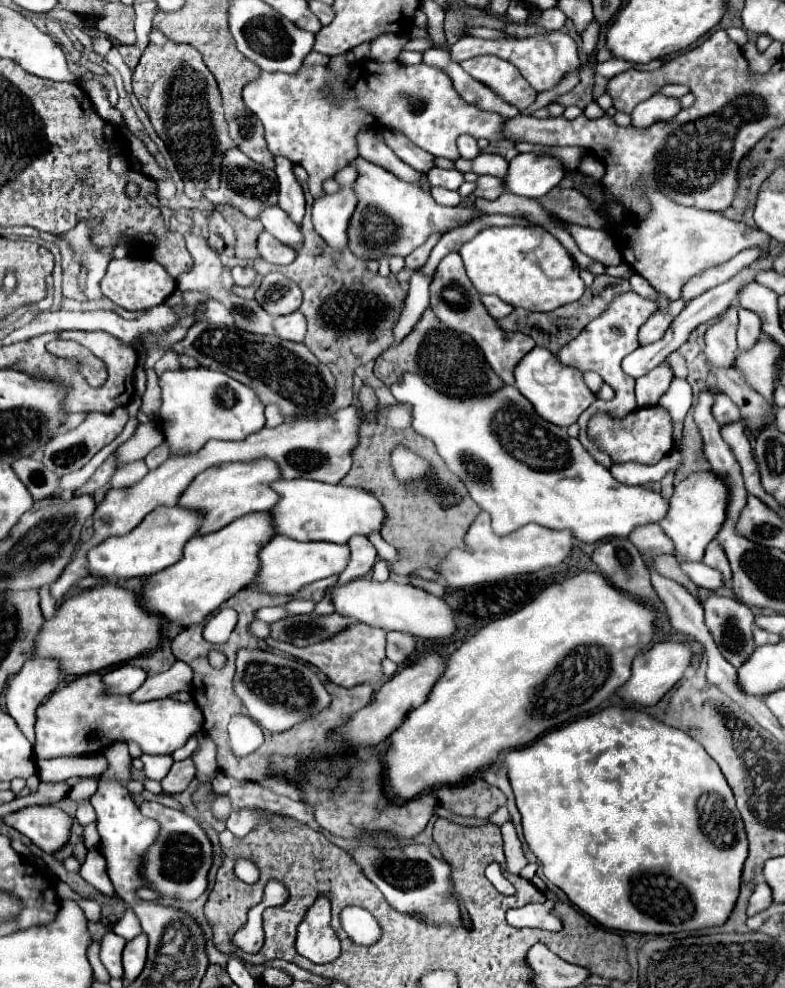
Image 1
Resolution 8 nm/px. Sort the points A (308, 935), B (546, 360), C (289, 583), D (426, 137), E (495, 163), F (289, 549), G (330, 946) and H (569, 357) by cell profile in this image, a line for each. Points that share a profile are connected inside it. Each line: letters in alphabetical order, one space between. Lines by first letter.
A G
B
C F
D
E
H

